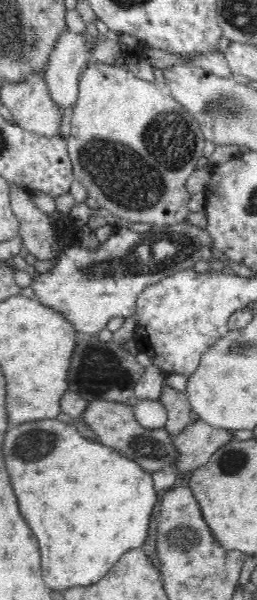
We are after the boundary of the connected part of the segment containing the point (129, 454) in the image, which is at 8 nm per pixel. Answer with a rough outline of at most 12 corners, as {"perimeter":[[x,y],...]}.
{"perimeter":[[89,402],[79,419],[145,471],[171,470],[165,428],[143,428],[125,402]]}

